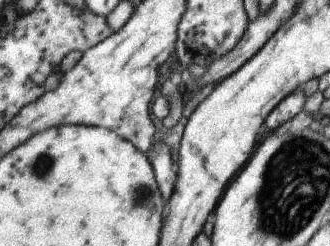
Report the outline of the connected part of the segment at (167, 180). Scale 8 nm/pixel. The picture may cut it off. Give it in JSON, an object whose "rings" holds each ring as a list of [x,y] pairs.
{"rings":[[[163,141],[155,142],[152,149],[152,166],[168,207],[171,196],[175,194],[177,180],[179,180],[179,166],[171,159],[170,147]]]}

